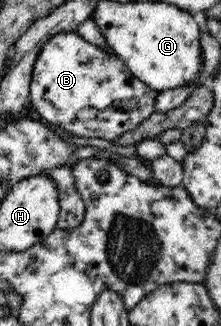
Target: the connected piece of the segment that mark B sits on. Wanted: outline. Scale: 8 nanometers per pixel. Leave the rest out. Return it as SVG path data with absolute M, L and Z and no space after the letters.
M77 30L52 35L40 49L32 67L29 101L41 118L80 137L102 137L113 142L138 127L154 113L157 91L150 89L128 69L123 59L88 41Z

